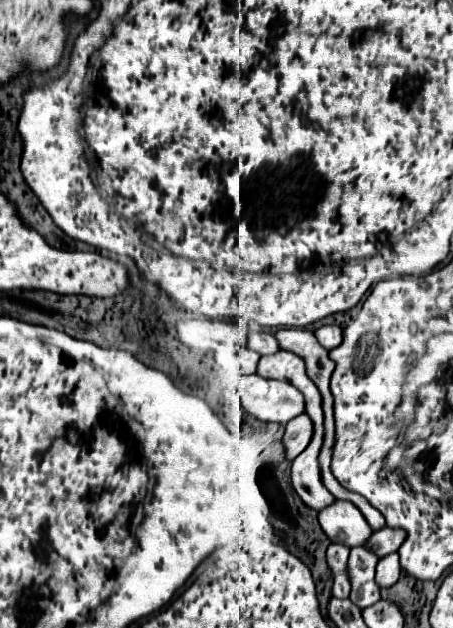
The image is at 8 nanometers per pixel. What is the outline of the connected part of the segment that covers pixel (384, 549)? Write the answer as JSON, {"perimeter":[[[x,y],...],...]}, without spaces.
{"perimeter":[[[383,527],[383,529],[375,531],[367,539],[365,549],[373,551],[377,557],[385,557],[385,555],[397,551],[397,547],[401,545],[401,539],[405,539],[405,533],[403,531],[395,531],[391,527]]]}

